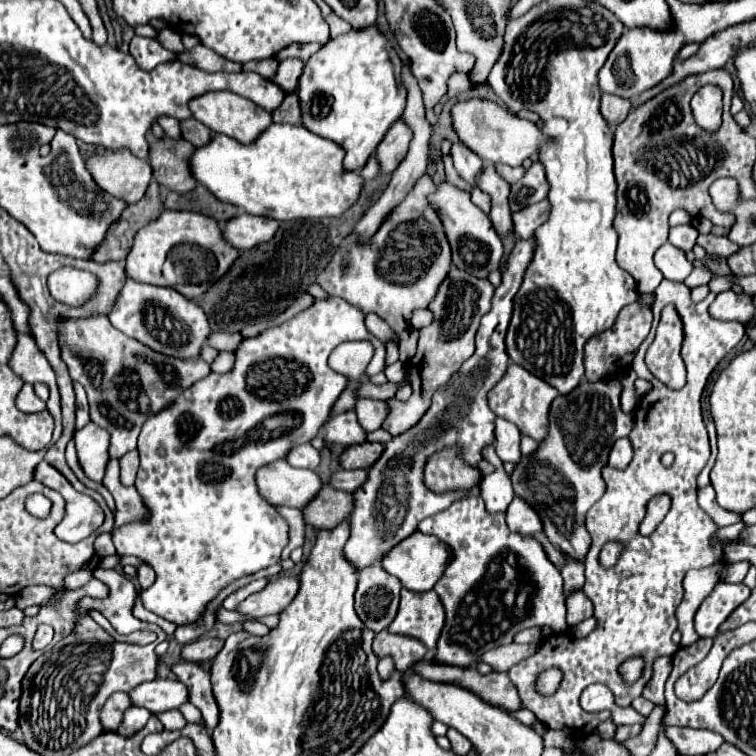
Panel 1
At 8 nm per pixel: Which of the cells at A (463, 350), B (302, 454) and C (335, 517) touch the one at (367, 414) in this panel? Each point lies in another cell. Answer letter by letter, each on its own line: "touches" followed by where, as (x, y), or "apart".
A: touches (387, 414)
B: apart
C: apart

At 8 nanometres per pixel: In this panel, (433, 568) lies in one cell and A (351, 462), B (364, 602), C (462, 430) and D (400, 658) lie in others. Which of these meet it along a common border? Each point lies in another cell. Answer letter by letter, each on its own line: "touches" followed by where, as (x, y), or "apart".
A: apart
B: touches (391, 574)
C: touches (397, 544)
D: apart

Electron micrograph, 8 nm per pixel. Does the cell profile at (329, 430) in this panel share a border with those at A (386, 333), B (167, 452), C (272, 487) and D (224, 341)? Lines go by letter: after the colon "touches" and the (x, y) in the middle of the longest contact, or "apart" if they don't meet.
A: apart
B: touches (324, 423)
C: apart
D: apart

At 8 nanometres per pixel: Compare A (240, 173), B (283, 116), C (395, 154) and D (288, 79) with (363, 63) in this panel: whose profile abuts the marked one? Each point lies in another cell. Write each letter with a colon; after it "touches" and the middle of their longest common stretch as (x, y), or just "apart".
A: touches (334, 142)
B: touches (299, 106)
C: touches (386, 133)
D: touches (300, 76)

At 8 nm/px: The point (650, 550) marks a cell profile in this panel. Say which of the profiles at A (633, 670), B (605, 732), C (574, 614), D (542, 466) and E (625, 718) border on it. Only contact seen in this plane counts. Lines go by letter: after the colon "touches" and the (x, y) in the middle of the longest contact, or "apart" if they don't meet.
A: touches (624, 661)
B: touches (600, 722)
C: touches (590, 600)
D: touches (590, 508)
E: touches (622, 705)

